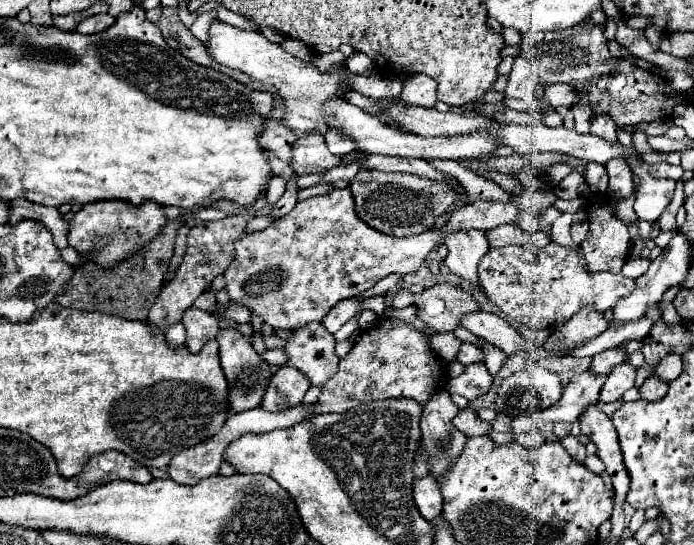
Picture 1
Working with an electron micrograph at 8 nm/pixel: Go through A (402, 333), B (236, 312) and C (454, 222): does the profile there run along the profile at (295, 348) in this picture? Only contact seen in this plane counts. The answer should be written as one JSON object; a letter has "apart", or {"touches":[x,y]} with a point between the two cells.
{"A":{"touches":[333,374]},"B":"apart","C":{"touches":[306,325]}}

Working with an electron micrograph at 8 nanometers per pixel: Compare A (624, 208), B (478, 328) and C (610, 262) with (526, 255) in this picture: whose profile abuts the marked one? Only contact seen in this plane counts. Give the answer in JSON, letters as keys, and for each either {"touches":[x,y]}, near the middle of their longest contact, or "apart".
{"A":"apart","B":{"touches":[503,319]},"C":{"touches":[591,270]}}

